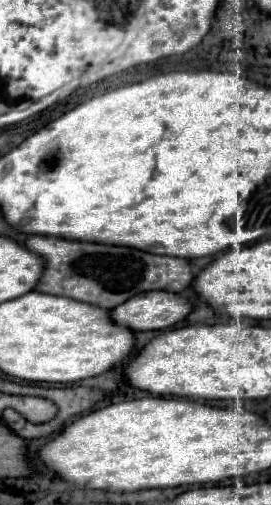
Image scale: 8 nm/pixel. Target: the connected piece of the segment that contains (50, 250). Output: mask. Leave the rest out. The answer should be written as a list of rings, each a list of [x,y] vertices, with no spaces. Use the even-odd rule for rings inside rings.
[[[29,236],[25,240],[25,248],[39,254],[43,260],[43,274],[35,286],[35,292],[67,296],[107,310],[123,304],[135,292],[141,294],[149,290],[167,290],[179,294],[193,280],[189,260],[173,256],[155,256],[135,248],[59,240],[53,236]]]

